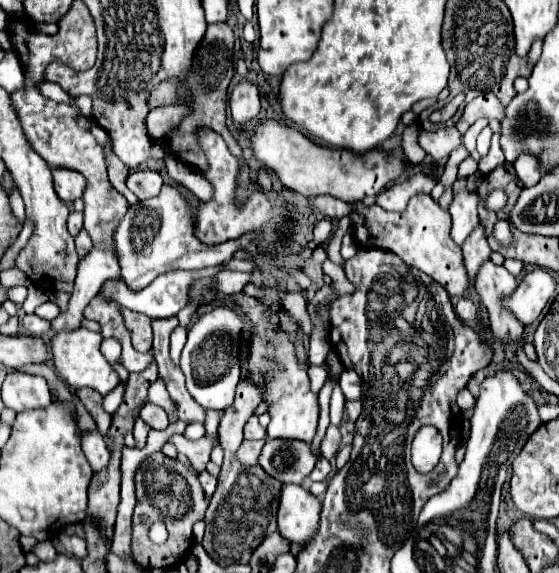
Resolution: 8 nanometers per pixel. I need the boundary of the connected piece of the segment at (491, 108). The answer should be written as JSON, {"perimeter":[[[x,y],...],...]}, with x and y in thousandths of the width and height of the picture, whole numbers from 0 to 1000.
{"perimeter":[[[859,162],[852,173],[844,173],[844,176],[834,183],[823,211],[816,215],[816,225],[830,236],[830,232],[837,229],[837,222],[841,222],[852,208],[859,208],[859,204],[886,208],[894,213],[903,206],[902,187],[894,183],[894,176],[891,176],[880,162]]]}

